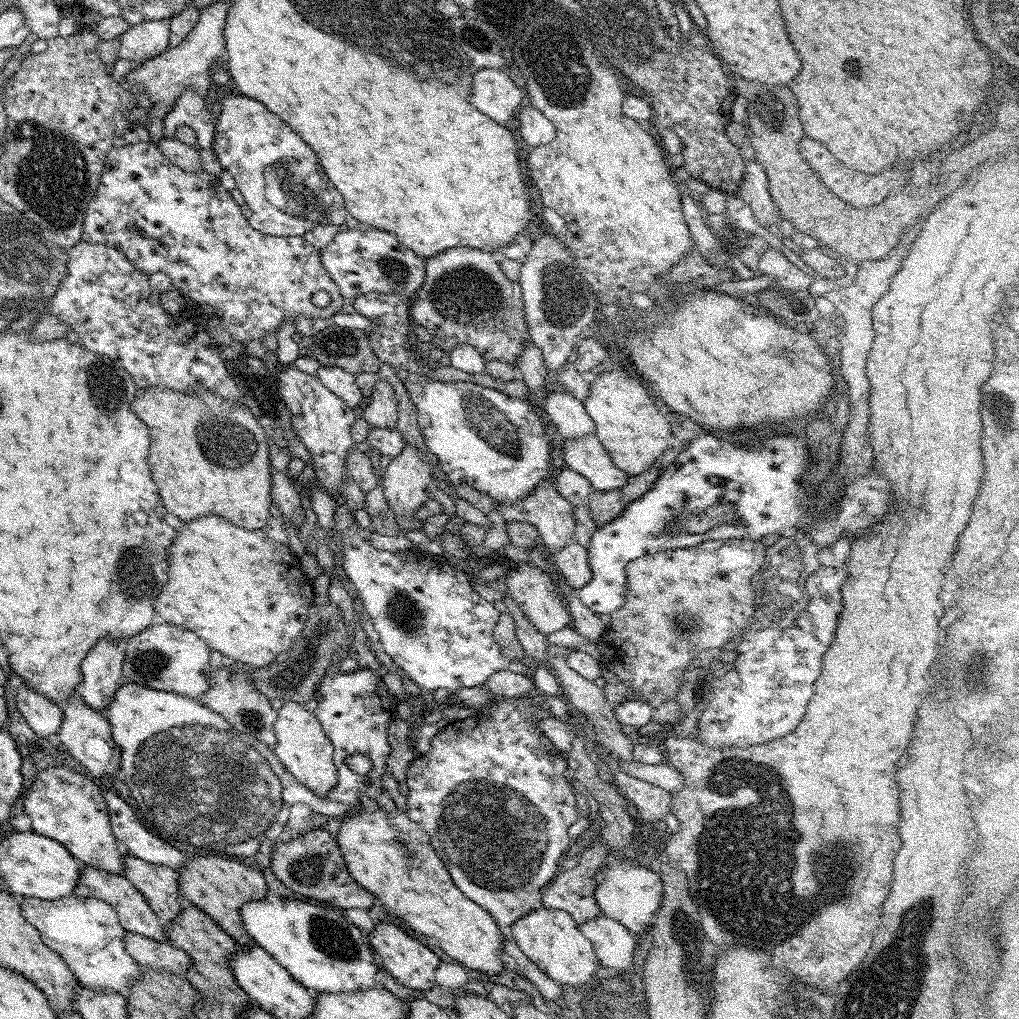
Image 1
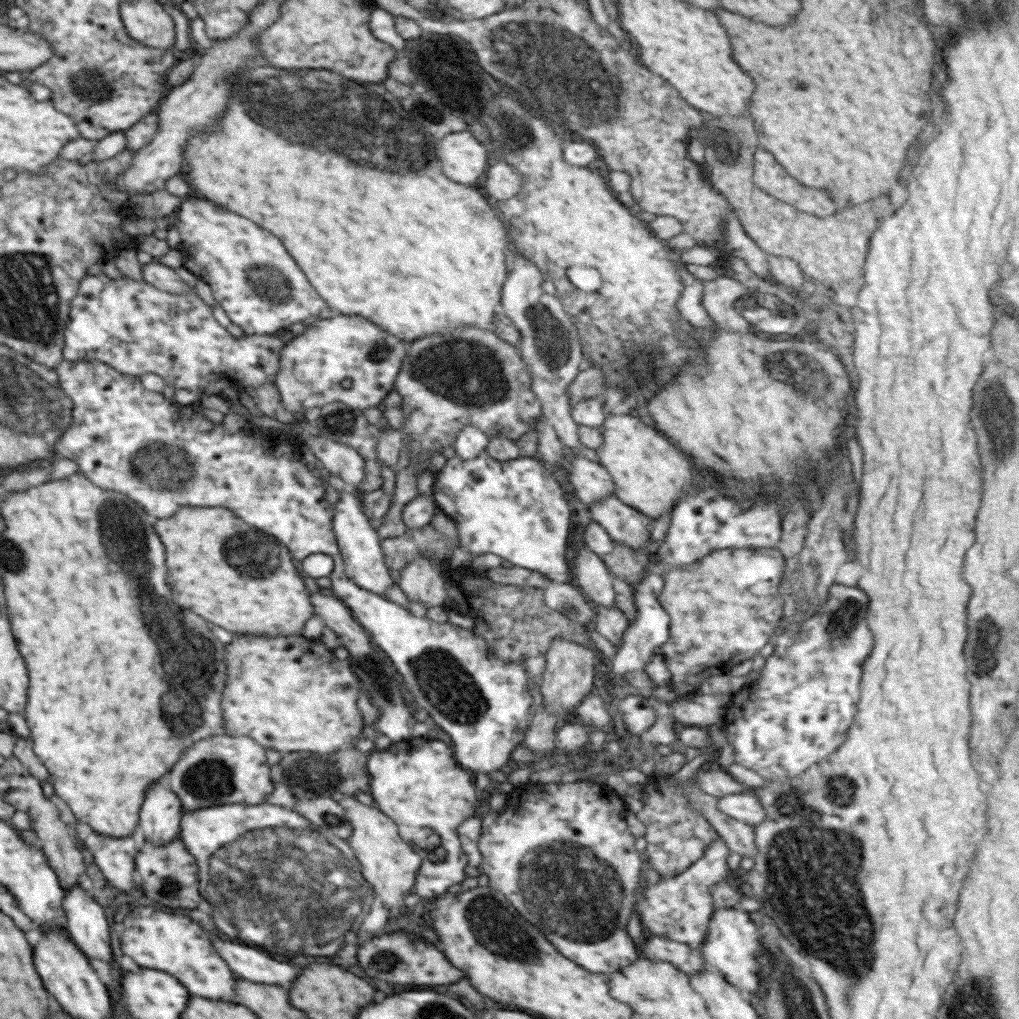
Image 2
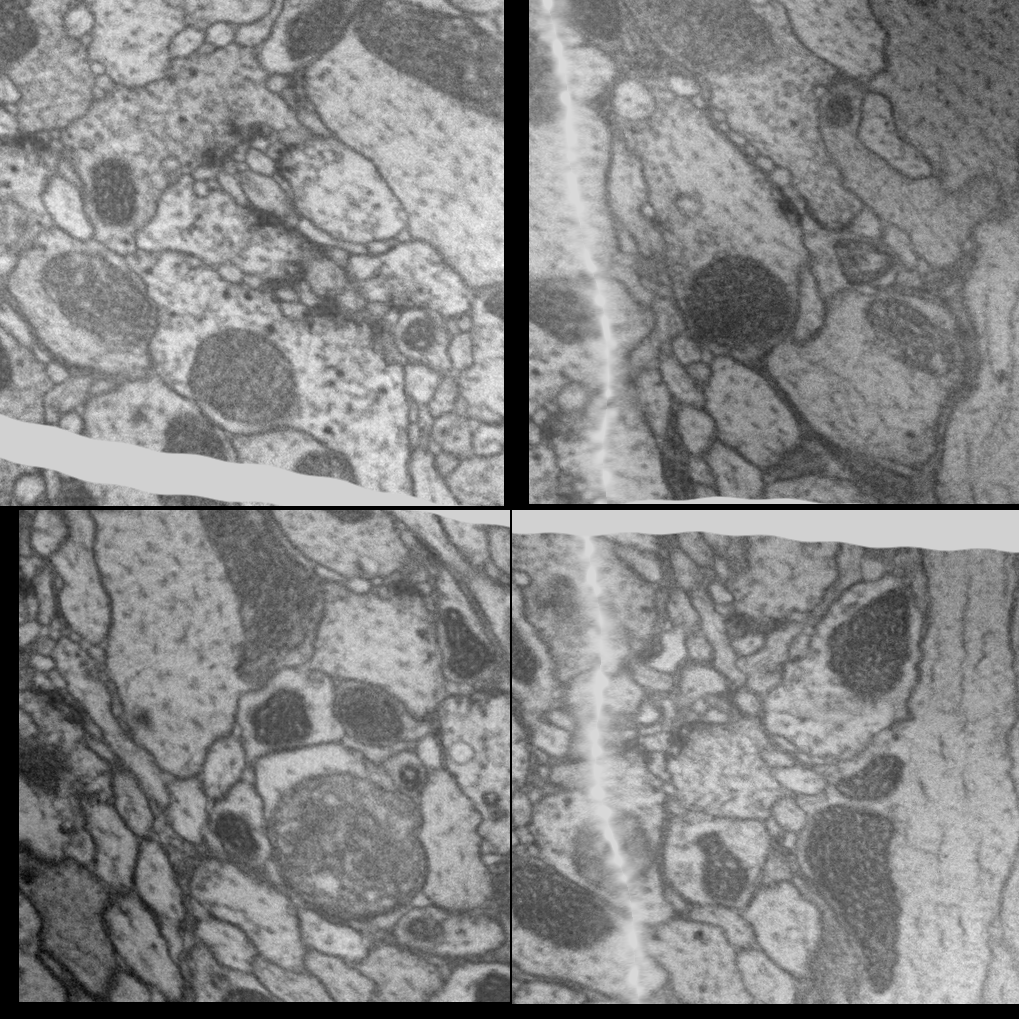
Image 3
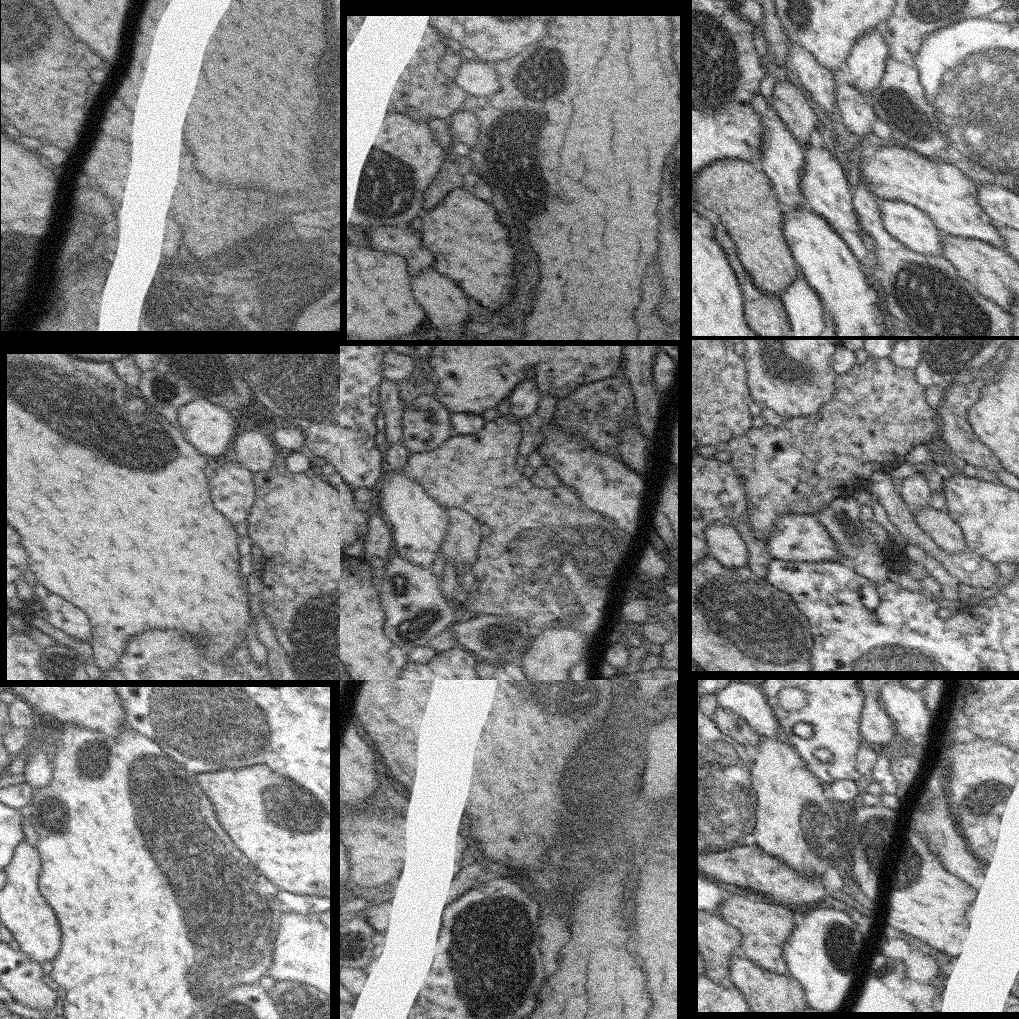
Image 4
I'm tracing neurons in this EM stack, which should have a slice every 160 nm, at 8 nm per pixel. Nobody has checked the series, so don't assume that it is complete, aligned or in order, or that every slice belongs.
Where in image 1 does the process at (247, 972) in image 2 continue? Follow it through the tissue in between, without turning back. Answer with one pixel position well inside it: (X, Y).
(128, 830)

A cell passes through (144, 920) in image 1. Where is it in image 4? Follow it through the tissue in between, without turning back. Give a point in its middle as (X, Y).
(997, 275)

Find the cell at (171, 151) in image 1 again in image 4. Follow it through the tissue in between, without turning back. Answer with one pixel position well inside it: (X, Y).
(939, 525)

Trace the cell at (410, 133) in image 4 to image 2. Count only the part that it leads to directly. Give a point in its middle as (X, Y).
(678, 908)

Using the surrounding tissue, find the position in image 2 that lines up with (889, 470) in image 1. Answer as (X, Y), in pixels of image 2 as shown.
(896, 461)

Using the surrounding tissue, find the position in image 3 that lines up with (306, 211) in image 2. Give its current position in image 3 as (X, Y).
(393, 124)

